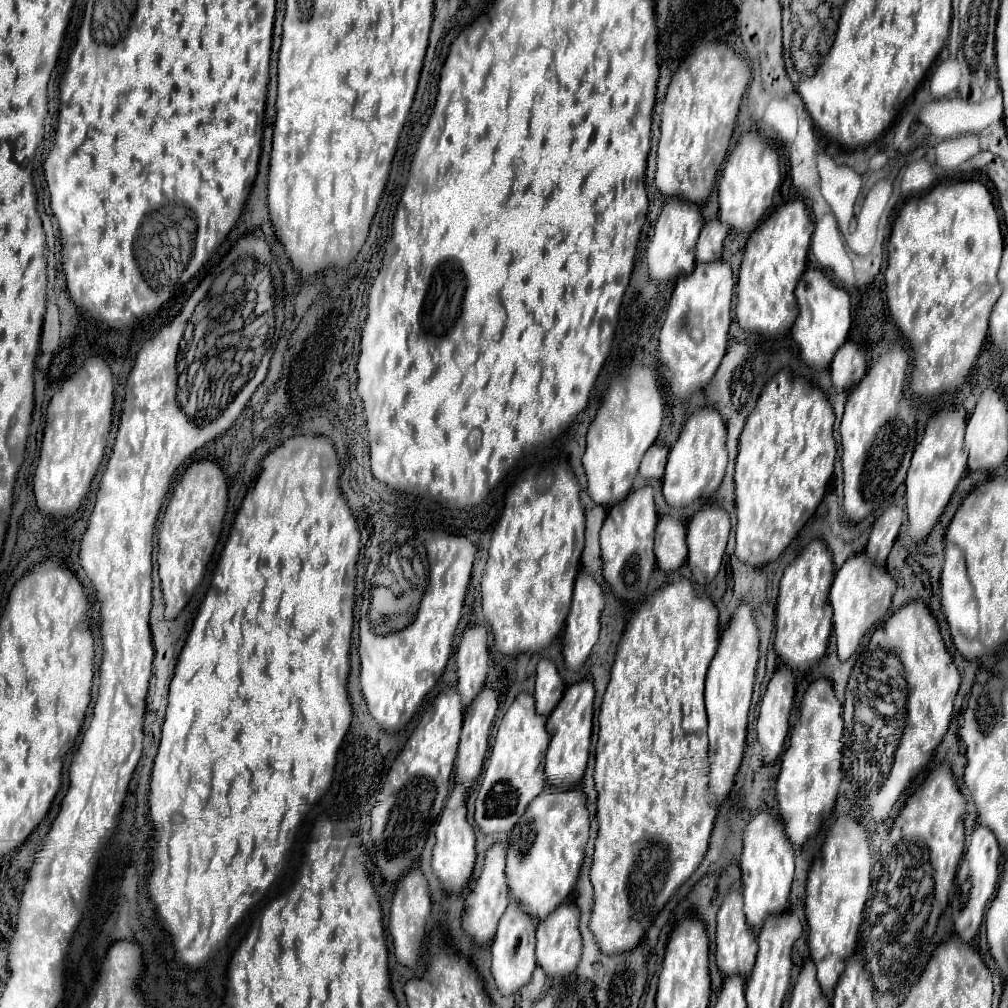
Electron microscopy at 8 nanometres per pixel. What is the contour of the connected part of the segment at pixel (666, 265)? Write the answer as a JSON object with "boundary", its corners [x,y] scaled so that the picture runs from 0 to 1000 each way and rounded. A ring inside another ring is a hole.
{"boundary":[[[666,195],[660,199],[658,209],[652,217],[648,237],[642,245],[642,265],[644,265],[644,275],[652,281],[664,279],[674,275],[676,271],[686,271],[689,263],[689,241],[693,235],[693,229],[697,225],[697,215],[693,211],[693,205],[678,199],[674,195]]]}

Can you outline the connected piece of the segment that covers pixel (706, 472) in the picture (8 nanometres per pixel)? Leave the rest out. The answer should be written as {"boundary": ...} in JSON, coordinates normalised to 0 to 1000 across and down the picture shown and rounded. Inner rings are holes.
{"boundary":[[[707,404],[689,406],[680,418],[674,436],[664,447],[660,471],[658,471],[658,493],[668,503],[682,503],[697,493],[705,493],[715,481],[721,461],[719,445],[719,418]]]}

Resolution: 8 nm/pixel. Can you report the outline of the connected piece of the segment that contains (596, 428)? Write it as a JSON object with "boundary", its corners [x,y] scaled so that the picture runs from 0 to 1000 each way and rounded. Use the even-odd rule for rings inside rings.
{"boundary":[[[634,360],[634,362],[626,364],[622,368],[622,372],[618,372],[618,378],[614,378],[614,374],[606,376],[606,380],[600,388],[600,394],[596,398],[596,404],[592,406],[592,412],[590,412],[588,420],[584,422],[582,445],[578,451],[578,463],[582,469],[582,477],[586,479],[584,493],[590,499],[606,503],[612,497],[618,497],[622,493],[640,447],[650,439],[650,436],[654,432],[656,418],[658,418],[658,394],[654,390],[654,374],[652,374],[650,366],[646,366],[640,360]]]}

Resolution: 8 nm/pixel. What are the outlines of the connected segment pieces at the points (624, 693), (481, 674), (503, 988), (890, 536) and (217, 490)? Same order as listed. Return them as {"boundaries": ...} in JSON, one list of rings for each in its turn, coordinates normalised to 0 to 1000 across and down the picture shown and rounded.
{"boundaries":[[[[676,572],[660,582],[652,584],[646,592],[638,596],[638,600],[630,606],[630,610],[620,620],[618,632],[612,640],[610,658],[606,662],[606,674],[602,680],[602,686],[598,689],[596,705],[594,705],[594,735],[590,741],[590,785],[592,785],[592,816],[594,816],[594,828],[590,832],[590,848],[588,848],[588,860],[586,860],[586,876],[590,882],[590,894],[586,904],[586,916],[584,922],[592,932],[592,938],[598,945],[618,945],[634,938],[634,932],[640,928],[640,924],[646,920],[652,906],[658,902],[662,892],[684,872],[684,868],[693,860],[707,822],[707,814],[711,809],[709,791],[703,785],[703,753],[701,753],[701,711],[699,711],[699,699],[697,699],[697,678],[699,678],[699,666],[711,646],[713,638],[713,618],[711,618],[711,604],[703,592],[691,592],[684,574]]],[[[465,620],[453,642],[453,684],[457,688],[459,701],[463,701],[477,686],[483,672],[483,660],[483,624],[477,620]]],[[[505,892],[503,904],[495,914],[495,920],[487,938],[487,945],[489,945],[487,965],[497,987],[509,987],[519,977],[525,975],[527,965],[533,957],[531,955],[531,914],[519,904],[517,898],[513,898],[511,892]]],[[[882,501],[866,519],[858,549],[870,561],[878,561],[878,555],[880,555],[880,551],[886,543],[886,537],[892,529],[894,517],[896,517],[896,505],[890,501]]],[[[203,455],[191,459],[174,481],[158,525],[156,559],[158,559],[160,586],[164,594],[164,614],[174,614],[189,594],[193,582],[199,578],[209,547],[217,535],[223,505],[225,505],[225,479],[217,461]]]]}

